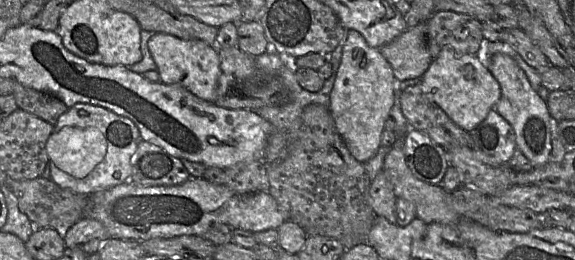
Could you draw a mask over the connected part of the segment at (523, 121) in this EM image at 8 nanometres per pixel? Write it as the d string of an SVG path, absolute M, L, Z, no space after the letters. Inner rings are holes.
M484 47L476 55L500 84L501 97L495 110L512 126L517 148L534 167L547 164L550 161L555 127L559 122L551 116L546 100L532 87L525 72L512 57L502 53L489 57L489 51Z

